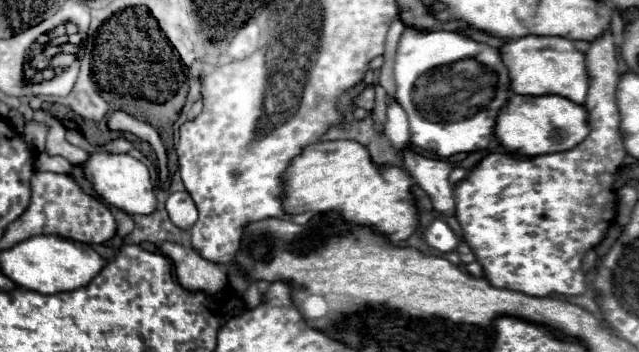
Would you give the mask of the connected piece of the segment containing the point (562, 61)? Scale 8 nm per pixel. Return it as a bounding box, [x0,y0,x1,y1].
[499,37,587,103]

